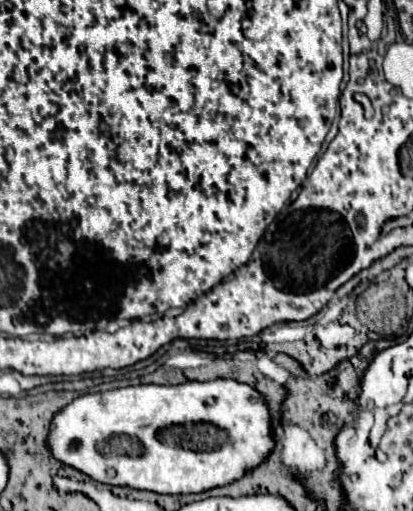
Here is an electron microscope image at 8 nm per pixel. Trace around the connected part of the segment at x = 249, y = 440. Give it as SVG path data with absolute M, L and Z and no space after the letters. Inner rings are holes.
M236 380L184 382L178 386L140 384L78 396L54 416L48 444L54 458L98 482L156 494L200 494L228 486L258 468L276 446L268 400L256 388Z

